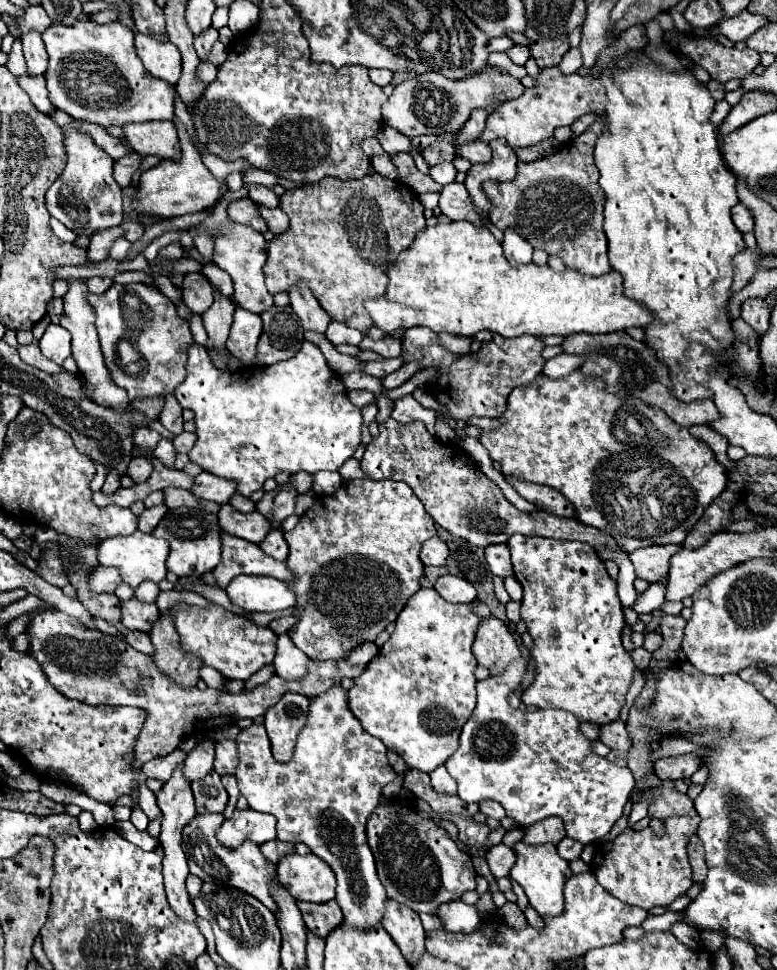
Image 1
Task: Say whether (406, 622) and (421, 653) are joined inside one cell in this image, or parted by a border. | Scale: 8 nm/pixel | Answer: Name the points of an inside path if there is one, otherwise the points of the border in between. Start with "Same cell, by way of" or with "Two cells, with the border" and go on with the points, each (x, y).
Same cell, by way of (409, 638)

